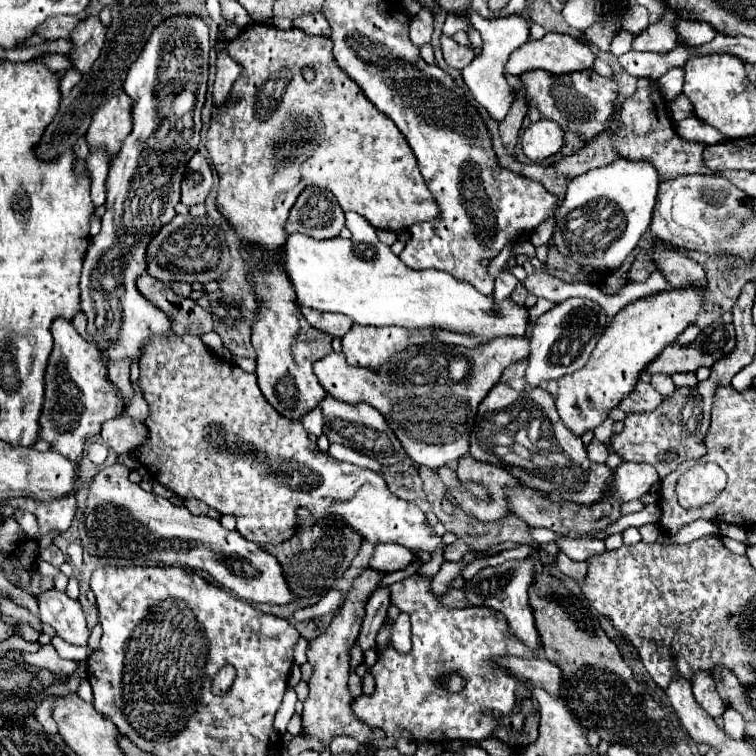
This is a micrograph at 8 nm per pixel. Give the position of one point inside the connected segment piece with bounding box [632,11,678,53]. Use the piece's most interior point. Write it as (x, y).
(659, 38)

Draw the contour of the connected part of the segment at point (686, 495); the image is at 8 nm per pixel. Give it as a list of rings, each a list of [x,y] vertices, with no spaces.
[[[696,463],[680,475],[676,493],[682,507],[698,507],[716,499],[726,487],[726,473],[716,463]]]

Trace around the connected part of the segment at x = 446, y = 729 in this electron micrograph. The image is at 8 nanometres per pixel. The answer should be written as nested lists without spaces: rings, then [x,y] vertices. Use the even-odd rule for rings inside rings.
[[[412,575],[400,583],[390,585],[392,597],[390,601],[400,609],[410,613],[412,617],[412,651],[408,655],[398,653],[390,643],[386,651],[378,655],[376,665],[372,667],[372,675],[376,679],[376,689],[372,695],[360,695],[352,705],[354,715],[370,727],[380,727],[386,731],[384,739],[368,741],[368,745],[394,747],[398,737],[406,737],[410,741],[450,741],[450,739],[484,739],[492,735],[492,729],[498,725],[498,719],[508,717],[512,713],[512,705],[516,701],[514,691],[518,681],[512,679],[502,667],[494,661],[502,655],[516,657],[534,657],[536,653],[524,647],[520,641],[510,637],[506,619],[486,607],[468,607],[468,609],[444,609],[438,601],[438,595],[430,593],[430,579]],[[448,673],[460,673],[466,679],[462,693],[448,693],[442,689],[440,679]]]

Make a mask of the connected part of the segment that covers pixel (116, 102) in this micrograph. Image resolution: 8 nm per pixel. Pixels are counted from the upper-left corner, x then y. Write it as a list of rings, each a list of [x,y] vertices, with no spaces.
[[[118,89],[114,97],[110,97],[94,115],[94,121],[86,133],[86,141],[90,149],[104,147],[108,149],[110,157],[114,157],[128,137],[132,129],[130,121],[130,97],[126,97],[124,89]]]

